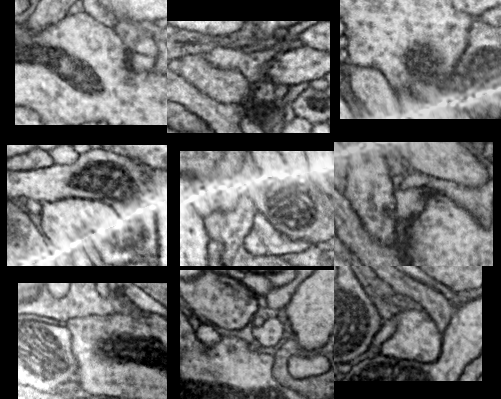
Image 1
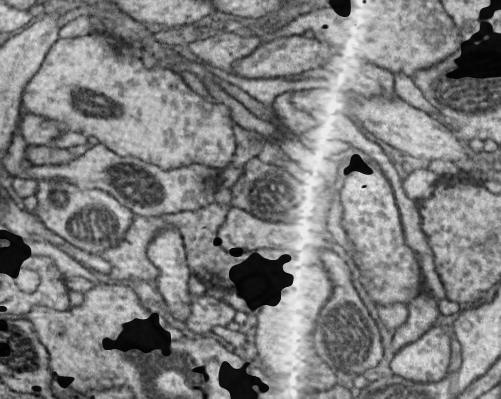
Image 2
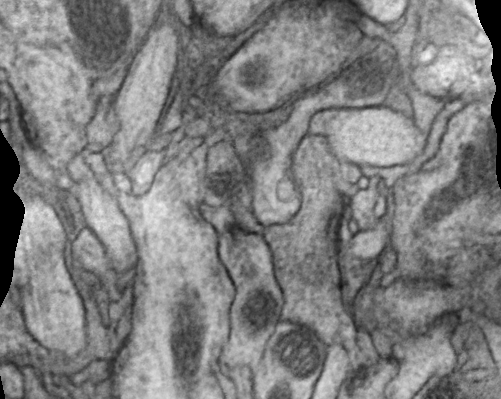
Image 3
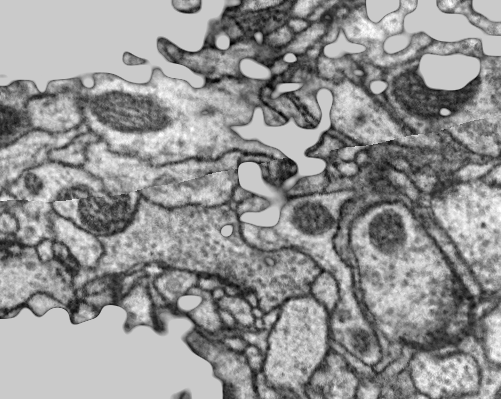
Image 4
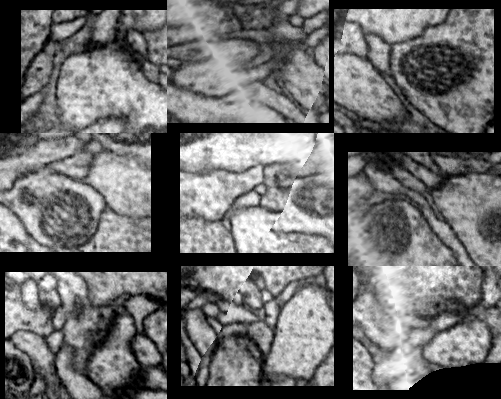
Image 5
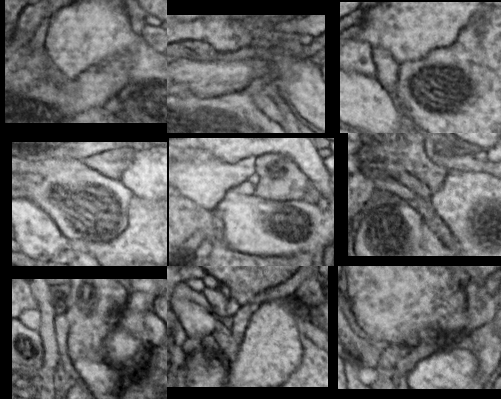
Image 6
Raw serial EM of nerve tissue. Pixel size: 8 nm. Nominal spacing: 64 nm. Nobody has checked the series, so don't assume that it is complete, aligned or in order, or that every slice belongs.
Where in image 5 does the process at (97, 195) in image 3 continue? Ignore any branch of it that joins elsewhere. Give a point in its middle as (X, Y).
(213, 80)

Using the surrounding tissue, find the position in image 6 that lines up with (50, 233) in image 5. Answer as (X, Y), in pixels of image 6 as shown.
(81, 228)

